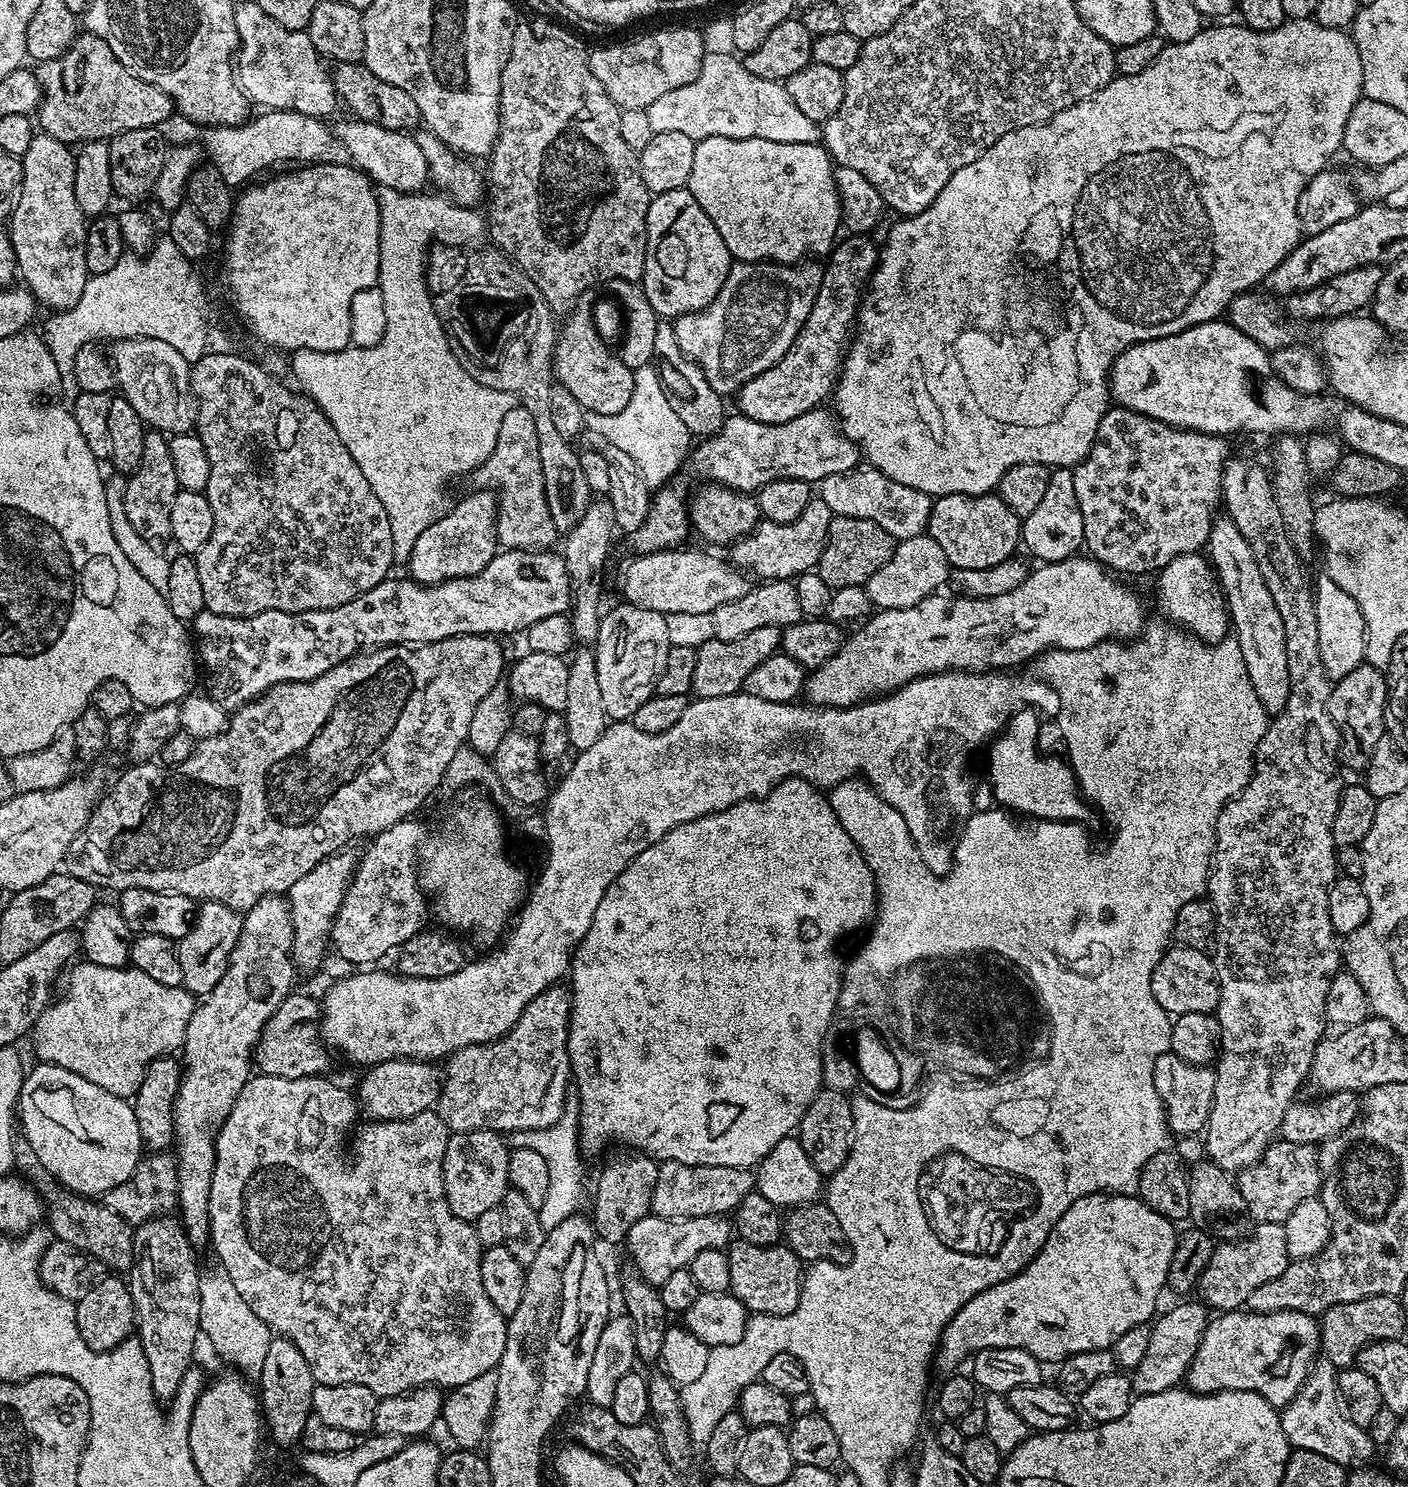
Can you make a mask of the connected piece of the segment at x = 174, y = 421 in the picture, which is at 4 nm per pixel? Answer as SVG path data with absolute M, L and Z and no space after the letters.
M128 337L115 341L111 347L110 359L116 371L119 395L128 400L134 410L138 410L138 418L142 418L149 429L172 436L192 432L196 427L196 396L192 393L192 369L186 358L182 358L169 343L156 338Z

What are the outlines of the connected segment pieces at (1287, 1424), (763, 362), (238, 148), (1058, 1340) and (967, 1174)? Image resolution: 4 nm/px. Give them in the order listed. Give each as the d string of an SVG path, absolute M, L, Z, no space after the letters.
M1317 1359L1298 1394L1280 1412L1282 1432L1293 1449L1314 1450L1314 1454L1322 1454L1346 1470L1356 1470L1373 1463L1372 1455L1375 1452L1377 1455L1378 1446L1368 1436L1367 1428L1359 1428L1345 1414L1338 1394L1337 1375L1338 1370L1329 1360Z
M733 263L730 274L726 274L726 282L722 282L722 290L718 290L710 306L700 312L675 317L672 329L678 338L678 346L682 346L688 359L700 367L706 382L719 396L728 398L739 393L740 387L750 382L750 378L762 374L762 370L770 370L770 366L774 366L774 362L778 362L790 350L798 330L802 330L814 306L814 298L820 289L821 265L808 263Z
M276 109L266 110L262 113L259 113L260 116L251 117L250 119L244 121L243 124L238 125L201 125L198 123L192 122L192 120L186 118L180 113L174 112L170 118L168 118L164 123L160 124L160 133L163 134L163 138L165 141L172 145L173 147L187 147L195 144L199 144L198 142L202 142L204 148L203 151L205 155L210 156L211 165L216 167L219 170L219 173L222 174L222 180L226 182L226 184L231 188L240 188L245 185L244 178L252 177L256 171L262 170L264 168L268 168L275 164L276 160L280 162L294 162L293 164L343 164L346 160L346 153L344 151L344 147L342 146L342 142L338 137L335 136L335 131L333 129L327 128L325 124L327 124L323 119L320 119L317 116L310 116L306 114L298 114L297 111L278 111Z
M1098 1192L1095 1196L1089 1196L1086 1206L1077 1206L1066 1210L1066 1214L1062 1214L1062 1218L1058 1218L1058 1222L1050 1230L1050 1238L1044 1243L1042 1250L1018 1275L1010 1277L1006 1282L998 1282L994 1286L990 1286L990 1290L982 1290L982 1294L970 1298L970 1302L966 1302L966 1306L962 1306L962 1310L958 1310L958 1314L954 1314L954 1318L950 1318L950 1322L944 1327L944 1332L940 1336L938 1364L940 1360L942 1367L952 1368L948 1370L956 1370L959 1369L956 1367L964 1359L965 1363L973 1354L987 1348L1026 1350L1026 1354L1030 1354L1035 1360L1041 1362L1047 1362L1047 1360L1059 1362L1068 1356L1082 1354L1086 1350L1111 1349L1116 1340L1122 1338L1122 1334L1126 1334L1126 1330L1134 1330L1134 1326L1139 1324L1148 1324L1157 1315L1158 1307L1156 1308L1156 1303L1160 1300L1160 1291L1162 1293L1165 1291L1168 1282L1170 1258L1174 1258L1177 1235L1178 1228L1173 1221L1168 1220L1154 1210L1150 1210L1144 1205L1143 1200L1135 1195Z
M937 1152L928 1161L918 1178L918 1203L937 1241L946 1250L954 1250L955 1255L972 1260L998 1259L1003 1248L1013 1241L1016 1225L1034 1218L1040 1205L1038 1189L1031 1180L1009 1172L998 1172L995 1168L984 1168L957 1152Z

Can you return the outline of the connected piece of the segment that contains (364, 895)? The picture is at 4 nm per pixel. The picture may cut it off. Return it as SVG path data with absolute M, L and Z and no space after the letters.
M409 818L407 820L403 820L402 822L398 822L394 826L390 826L390 830L382 830L379 834L377 834L377 836L371 837L371 839L367 841L368 849L365 850L364 856L362 852L362 855L359 857L356 872L352 875L352 880L348 884L346 894L342 898L342 906L338 910L338 914L332 923L332 935L330 937L330 944L334 949L335 955L342 957L346 960L346 962L352 964L353 966L379 965L376 963L378 963L383 956L388 956L391 952L393 955L393 953L399 950L407 940L414 938L417 934L419 934L425 927L424 919L426 919L427 916L430 916L430 904L426 899L426 893L422 887L421 873L418 871L422 864L422 856L420 860L420 847L424 844L424 828L418 821L419 819Z

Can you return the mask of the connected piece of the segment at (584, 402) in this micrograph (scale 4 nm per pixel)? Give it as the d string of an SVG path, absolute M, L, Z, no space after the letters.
M595 291L583 292L563 317L563 320L565 319L564 325L563 322L559 325L556 347L553 350L554 380L559 387L570 390L570 394L574 394L574 398L578 398L578 402L584 407L585 413L592 415L593 412L596 416L620 418L626 410L626 406L629 405L630 396L634 391L635 374L633 369L626 366L626 362L622 362L619 351L599 336L594 320L597 299L598 296Z

